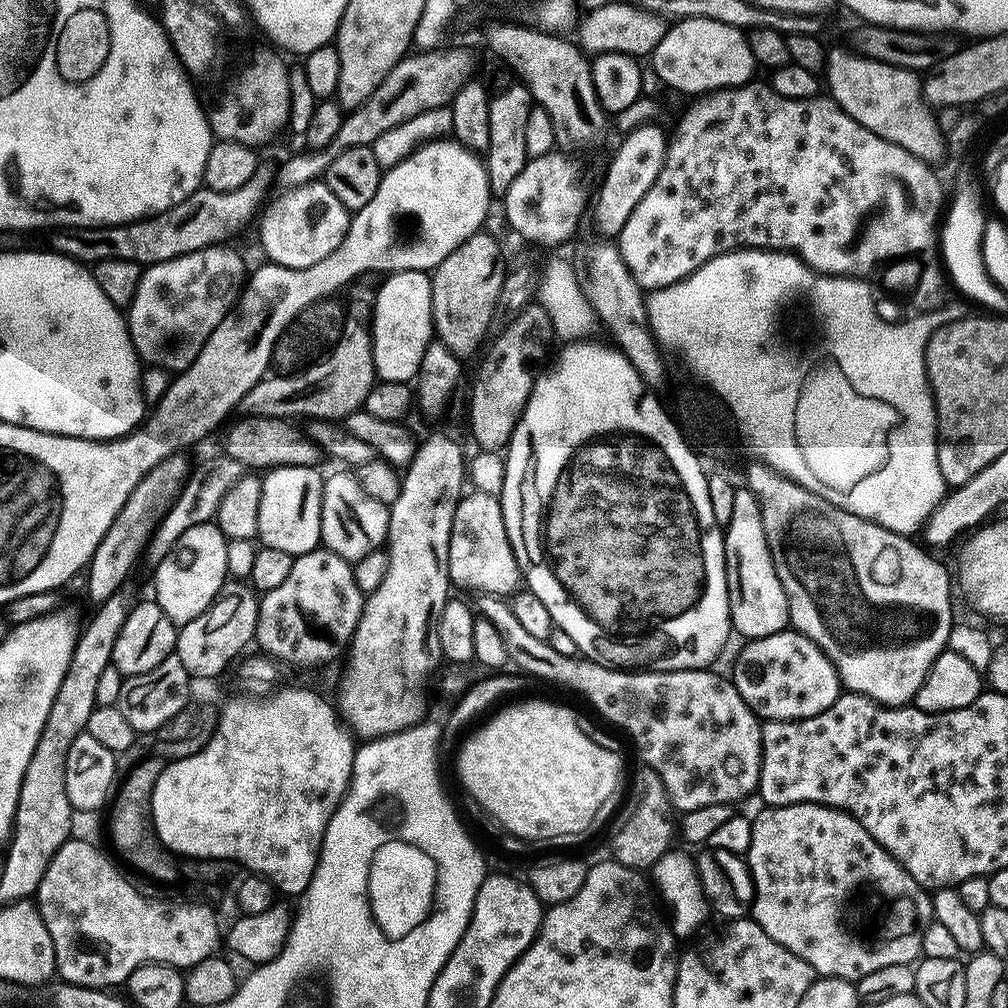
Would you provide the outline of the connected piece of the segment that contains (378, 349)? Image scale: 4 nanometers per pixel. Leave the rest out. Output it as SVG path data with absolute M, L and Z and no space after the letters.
M394 272L374 296L370 331L375 375L399 384L417 379L428 345L433 343L432 281L428 272Z

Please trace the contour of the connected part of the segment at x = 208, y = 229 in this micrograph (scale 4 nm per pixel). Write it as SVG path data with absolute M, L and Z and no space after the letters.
M262 162L257 165L256 172L249 180L234 191L212 191L202 186L166 212L129 224L116 225L118 256L147 266L223 243L230 231L246 223L256 210L259 211L260 202L275 176L275 165Z

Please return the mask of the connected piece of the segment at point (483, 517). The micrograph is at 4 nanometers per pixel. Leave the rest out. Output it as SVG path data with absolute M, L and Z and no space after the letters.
M475 490L461 496L450 530L448 578L455 587L469 588L475 594L508 594L521 583L497 497Z

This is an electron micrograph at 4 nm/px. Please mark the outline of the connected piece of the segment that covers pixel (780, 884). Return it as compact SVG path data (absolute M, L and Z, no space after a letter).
M787 804L781 808L764 806L761 809L752 820L750 846L746 853L748 869L756 891L750 901L752 907L750 916L758 926L762 926L762 930L766 930L766 934L770 934L770 938L774 938L774 942L786 946L790 954L802 958L802 962L806 962L817 977L833 976L853 982L858 982L866 974L872 974L874 970L880 970L882 966L912 964L921 955L920 934L924 925L933 919L929 893L921 884L914 882L910 874L906 874L903 866L853 816L848 812L841 812L839 808L827 808L825 804Z

